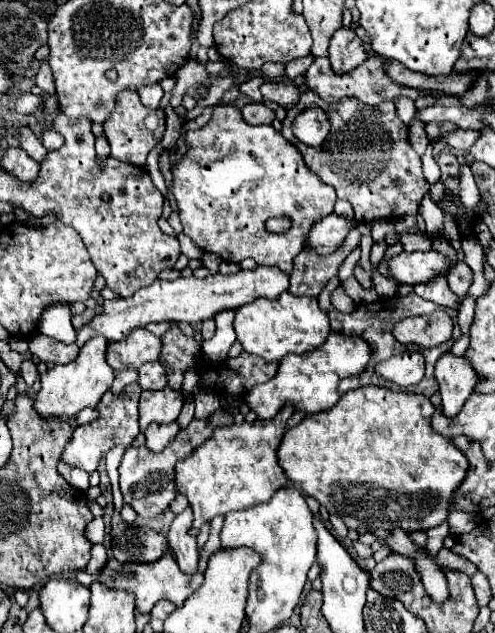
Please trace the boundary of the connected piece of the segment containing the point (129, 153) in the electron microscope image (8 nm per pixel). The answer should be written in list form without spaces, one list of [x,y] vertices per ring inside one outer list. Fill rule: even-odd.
[[[119,92],[119,104],[115,104],[115,112],[111,114],[111,120],[105,120],[103,124],[113,158],[135,166],[145,166],[147,154],[161,142],[165,132],[165,116],[159,114],[159,122],[145,122],[147,116],[149,116],[149,108],[141,104],[137,92]]]

